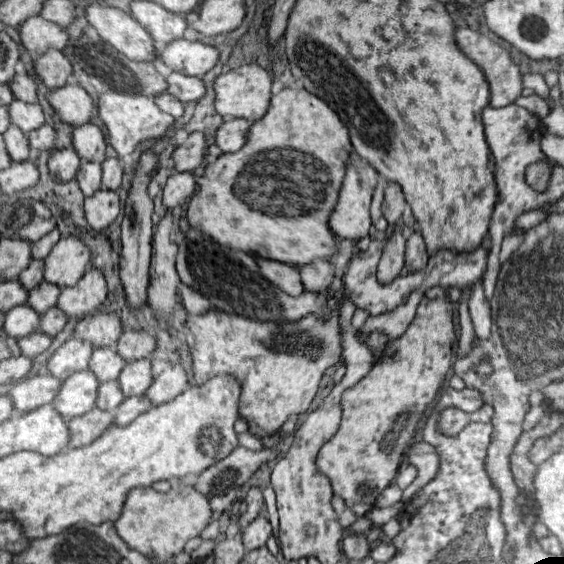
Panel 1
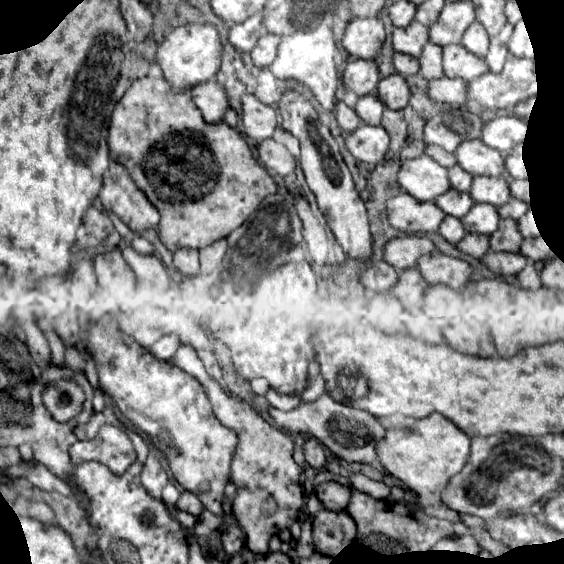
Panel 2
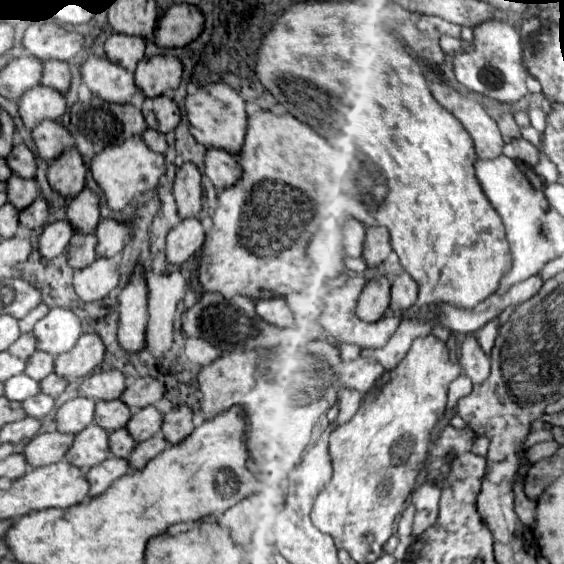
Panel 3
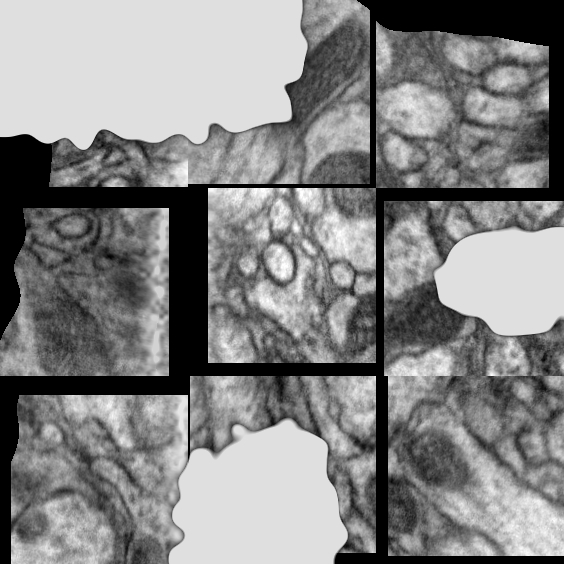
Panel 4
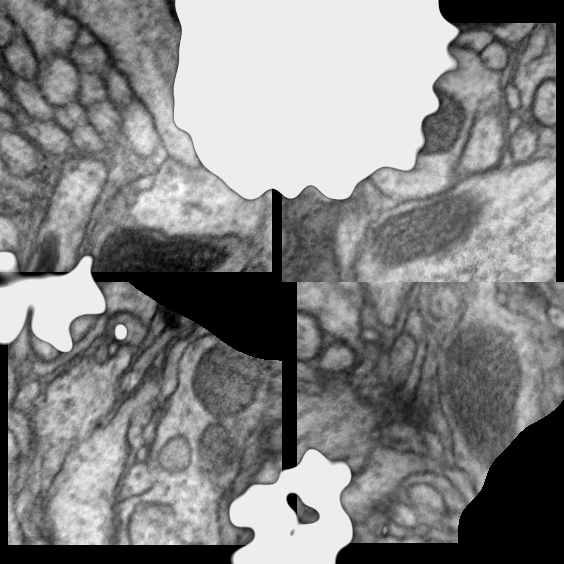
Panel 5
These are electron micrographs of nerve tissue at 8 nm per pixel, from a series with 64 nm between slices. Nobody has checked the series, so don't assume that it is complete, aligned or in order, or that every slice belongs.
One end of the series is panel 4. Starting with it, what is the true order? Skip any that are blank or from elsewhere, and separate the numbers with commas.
4, 5, 2, 1, 3

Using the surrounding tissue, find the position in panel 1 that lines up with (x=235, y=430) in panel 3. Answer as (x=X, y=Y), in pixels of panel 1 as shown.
(x=232, y=395)

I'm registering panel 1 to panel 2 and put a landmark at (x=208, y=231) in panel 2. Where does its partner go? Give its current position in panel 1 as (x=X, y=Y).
(x=278, y=250)

